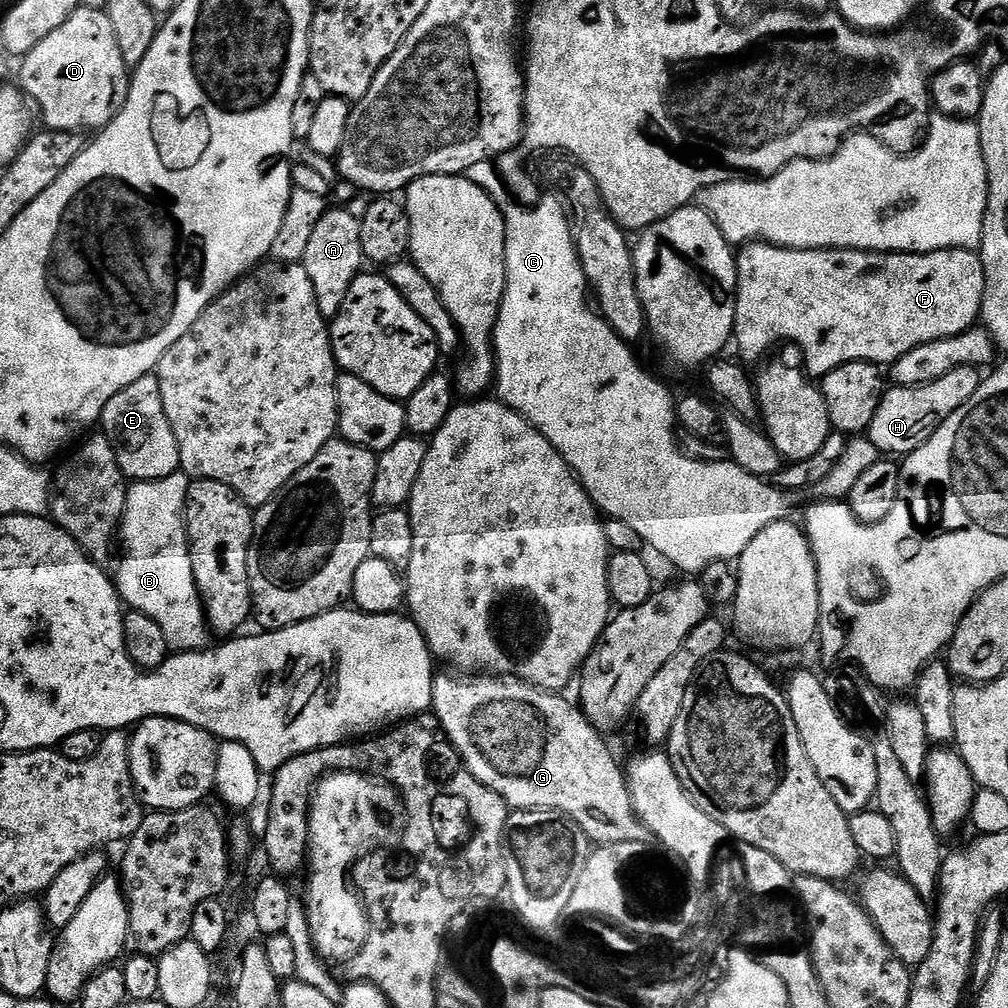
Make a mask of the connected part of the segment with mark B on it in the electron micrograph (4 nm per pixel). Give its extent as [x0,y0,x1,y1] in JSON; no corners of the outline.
[114,471,210,653]

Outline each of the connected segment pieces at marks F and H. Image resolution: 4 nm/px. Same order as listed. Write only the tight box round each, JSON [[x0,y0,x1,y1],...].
[[734,242,984,378],[868,368,981,458]]

